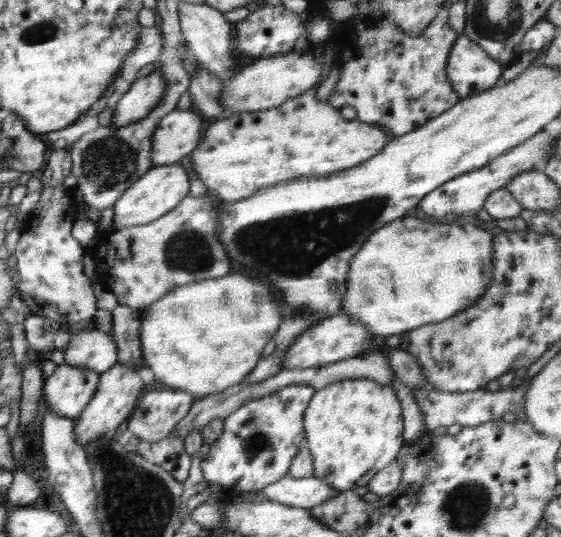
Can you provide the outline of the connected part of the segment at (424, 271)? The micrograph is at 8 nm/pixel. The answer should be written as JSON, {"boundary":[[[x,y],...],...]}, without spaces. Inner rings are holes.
{"boundary":[[[411,216],[390,222],[366,238],[359,252],[351,258],[341,311],[359,319],[372,334],[381,337],[401,335],[455,316],[461,310],[475,306],[491,286],[493,238],[495,235],[473,223],[459,224],[454,221],[443,224],[430,222],[428,217],[416,219]]]}

